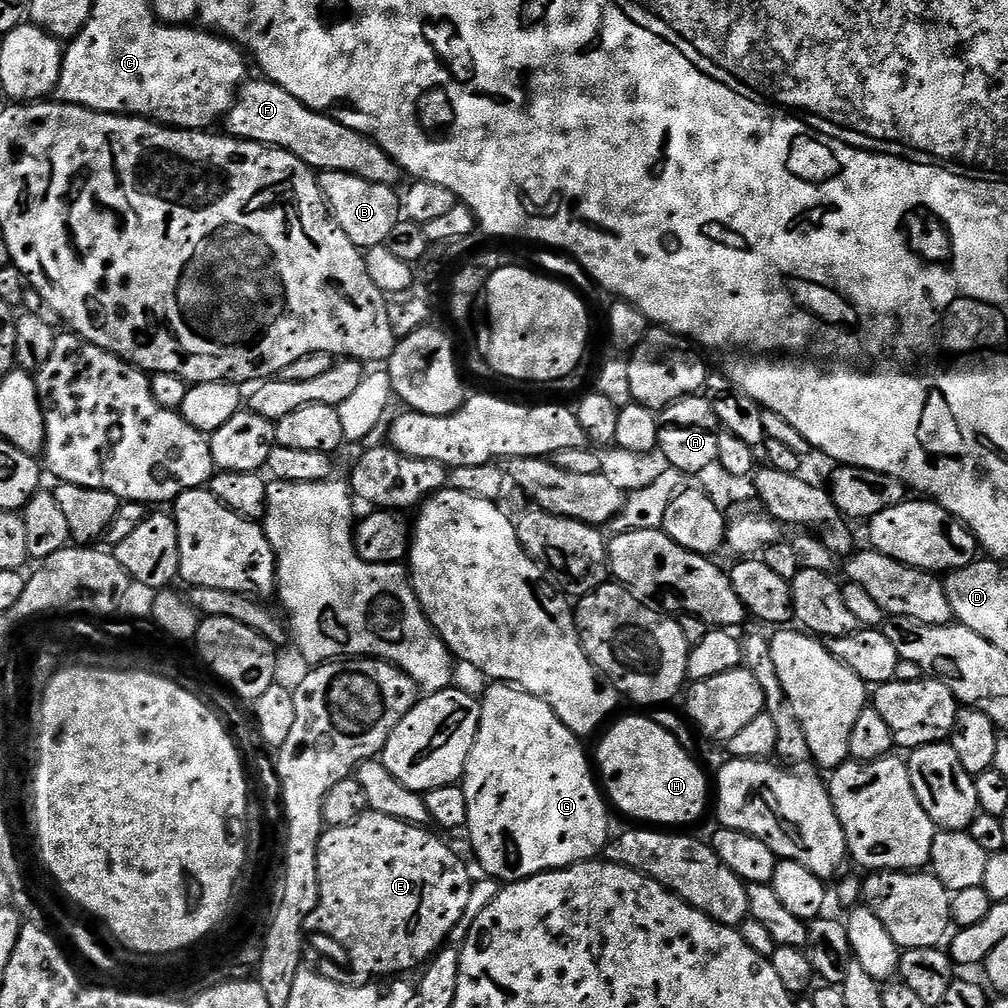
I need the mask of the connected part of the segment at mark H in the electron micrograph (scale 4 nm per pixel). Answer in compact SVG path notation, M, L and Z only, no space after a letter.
M622 716L599 737L600 749L597 750L596 756L594 752L594 764L598 769L598 776L607 799L613 805L616 803L626 815L633 816L636 822L643 822L648 826L692 824L695 820L702 819L704 807L707 804L709 807L710 804L710 780L709 777L708 780L704 777L699 762L695 760L697 757L687 752L676 741L674 734L658 726L655 719L648 717L647 720L644 716Z

